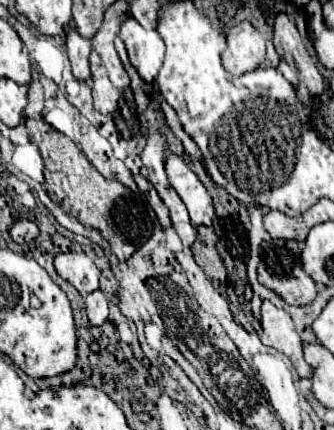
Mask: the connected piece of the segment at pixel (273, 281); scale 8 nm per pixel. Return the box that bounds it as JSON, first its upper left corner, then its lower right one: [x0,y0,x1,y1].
[257,240,317,306]

